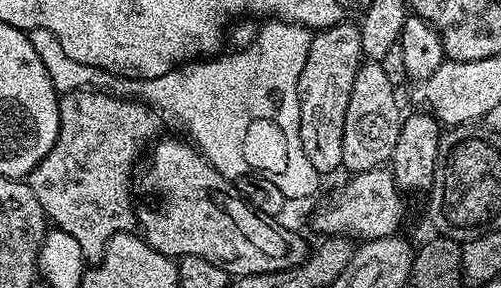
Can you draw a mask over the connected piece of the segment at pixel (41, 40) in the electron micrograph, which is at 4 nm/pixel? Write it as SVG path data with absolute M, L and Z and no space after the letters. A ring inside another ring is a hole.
M276 18L262 24L265 25L262 26L261 33L258 34L253 48L245 48L242 52L235 53L234 56L221 54L216 58L202 58L196 62L180 64L175 70L171 70L154 80L114 79L110 73L103 72L100 68L92 68L83 62L75 62L75 58L67 58L67 54L63 54L63 50L59 46L59 38L55 38L55 34L51 34L51 30L35 28L28 33L28 37L31 46L35 46L35 54L39 54L40 61L47 68L51 82L61 94L83 92L89 89L112 89L116 95L136 98L157 110L160 110L165 102L201 100L201 98L207 98L213 94L209 98L209 112L211 114L205 114L203 106L199 106L199 114L197 114L199 120L203 118L203 122L209 124L209 128L207 128L207 124L203 124L205 130L199 134L201 122L197 124L195 114L193 114L193 126L190 130L190 132L195 132L195 138L199 138L196 147L202 157L208 160L210 166L220 176L226 178L259 174L263 178L275 182L275 186L279 186L279 190L283 190L286 201L293 202L293 200L301 200L304 196L311 195L320 186L322 180L322 177L315 170L315 166L311 166L311 162L307 162L307 154L303 150L303 138L299 134L299 126L301 125L299 74L303 74L303 66L307 62L307 50L311 50L314 33L301 24L287 24ZM227 82L239 82L237 94L233 94L233 90L227 88Z

